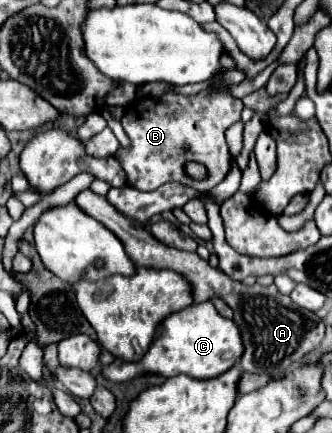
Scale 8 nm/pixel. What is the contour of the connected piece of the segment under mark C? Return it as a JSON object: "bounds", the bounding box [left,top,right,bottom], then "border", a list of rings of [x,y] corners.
{"bounds":[102,302,244,382],"border":[[[204,302],[174,312],[166,320],[162,320],[160,328],[156,330],[156,338],[152,340],[142,360],[126,362],[118,358],[110,366],[104,366],[102,372],[108,380],[114,382],[130,382],[146,374],[162,378],[172,378],[178,374],[186,374],[192,378],[216,378],[230,370],[240,360],[242,352],[244,346],[236,324],[228,318],[222,318],[210,302]]]}

